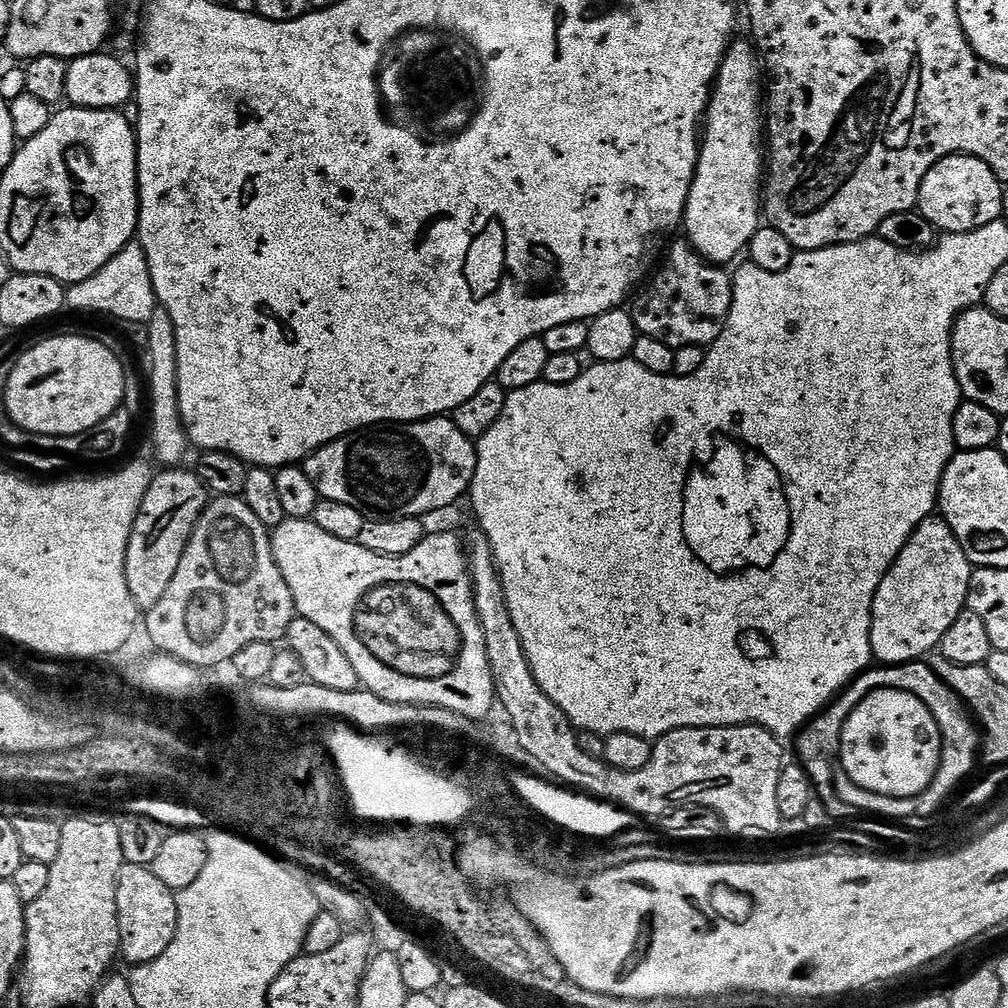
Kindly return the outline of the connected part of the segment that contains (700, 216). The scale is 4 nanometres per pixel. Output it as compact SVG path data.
M733 39L728 45L722 66L712 85L706 119L702 124L700 157L696 163L694 182L684 211L683 235L694 251L710 264L728 266L736 255L747 249L750 238L762 227L762 177L766 172L766 156L762 145L766 140L766 116L762 111L762 60L747 39Z

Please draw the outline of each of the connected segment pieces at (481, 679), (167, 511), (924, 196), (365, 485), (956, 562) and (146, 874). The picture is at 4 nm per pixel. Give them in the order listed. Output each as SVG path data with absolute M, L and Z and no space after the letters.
M285 518L282 526L271 529L272 553L278 562L278 570L282 570L282 578L286 578L286 586L290 586L290 594L296 603L296 610L299 615L305 616L310 622L314 622L314 626L319 626L322 630L326 630L326 634L330 634L330 638L334 638L334 642L338 642L338 646L342 646L342 654L346 654L346 658L350 658L350 666L354 666L354 674L358 674L361 685L367 688L369 692L378 694L378 698L389 700L390 702L402 702L403 704L425 704L426 706L438 706L450 710L454 714L462 714L472 721L483 721L490 708L496 700L496 691L494 690L494 682L490 674L490 662L486 658L486 638L482 638L482 626L478 622L478 614L474 610L474 590L472 589L472 579L468 573L468 563L464 557L464 545L459 535L455 536L452 532L436 532L425 535L422 542L418 542L418 546L414 546L414 550L410 550L410 554L402 554L401 556L383 556L382 554L374 554L370 550L366 550L357 544L355 540L343 540L342 538L334 538L330 534L326 534L326 530L322 530L322 526L318 526L312 520L290 520Z
M172 466L160 471L153 475L146 498L142 498L126 550L126 586L140 610L158 606L162 594L166 594L174 573L178 571L178 562L182 562L182 554L194 534L196 523L210 503L209 490L195 471L188 469L187 472L184 466Z
M947 156L939 160L926 174L920 187L918 210L941 233L973 232L1005 215L1002 198L1005 185L976 156Z
M450 418L415 420L412 424L382 424L363 428L341 440L322 446L308 455L302 466L310 482L318 486L320 499L354 506L365 518L397 520L398 518L428 518L431 512L448 508L460 495L467 493L476 473L476 444Z
M936 514L925 518L914 530L907 546L902 550L902 554L898 554L886 578L882 578L882 586L878 586L876 591L872 603L870 630L873 657L884 666L910 664L939 649L942 634L946 634L946 630L950 630L950 625L954 623L954 618L958 618L958 614L965 611L973 571L974 565L966 558L958 538L954 538L954 530L950 530L947 522Z
M124 864L116 883L116 905L118 906L118 926L120 927L120 956L129 960L129 965L149 964L154 958L166 954L166 946L174 942L178 926L178 906L176 892L166 886L166 882L153 874L151 867Z

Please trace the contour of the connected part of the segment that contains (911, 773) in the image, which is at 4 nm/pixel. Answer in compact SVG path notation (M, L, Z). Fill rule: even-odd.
M880 688L877 692L871 692L866 698L862 698L862 702L858 702L858 706L850 714L850 718L846 718L846 726L840 735L840 751L838 753L838 764L842 769L843 775L849 776L853 782L860 788L870 790L874 794L882 794L894 799L910 799L912 796L920 796L930 786L934 779L936 771L939 768L940 758L940 727L934 718L934 714L921 700L914 694L903 692L902 690L894 690L893 688Z

